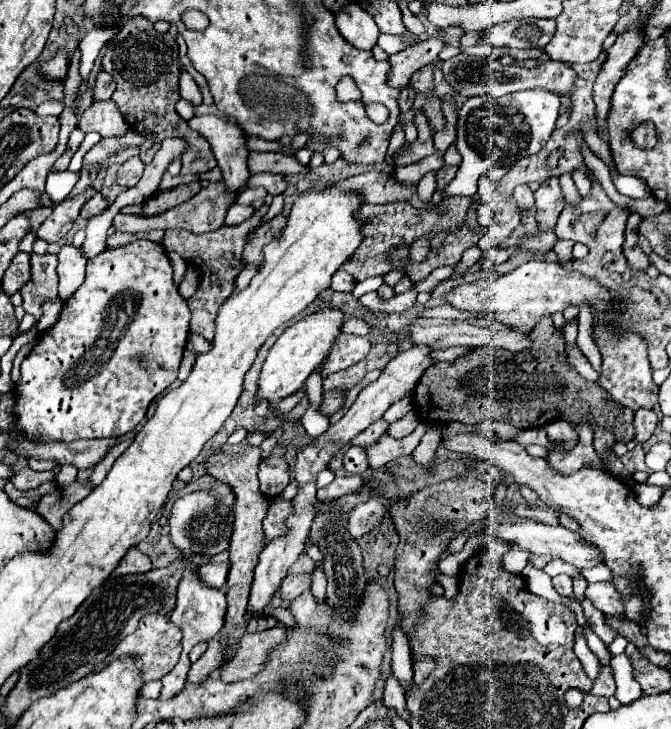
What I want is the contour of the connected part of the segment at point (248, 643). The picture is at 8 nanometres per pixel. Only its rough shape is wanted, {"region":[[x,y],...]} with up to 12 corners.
{"region":[[278,625],[246,633],[220,679],[236,683],[264,669],[268,655],[286,639]]}

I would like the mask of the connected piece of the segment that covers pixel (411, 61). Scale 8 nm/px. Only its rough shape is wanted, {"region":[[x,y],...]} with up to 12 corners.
{"region":[[432,35],[388,59],[388,85],[402,89],[414,69],[436,61],[442,39]]}

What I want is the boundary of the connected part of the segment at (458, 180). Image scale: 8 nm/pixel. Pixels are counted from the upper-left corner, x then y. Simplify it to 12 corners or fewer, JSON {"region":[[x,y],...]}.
{"region":[[526,89],[458,109],[456,177],[432,203],[474,197],[490,167],[550,139],[560,97]]}

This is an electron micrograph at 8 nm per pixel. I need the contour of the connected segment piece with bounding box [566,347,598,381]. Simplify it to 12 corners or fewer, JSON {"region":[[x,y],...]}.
{"region":[[578,347],[566,349],[568,363],[588,381],[598,381],[598,373]]}

